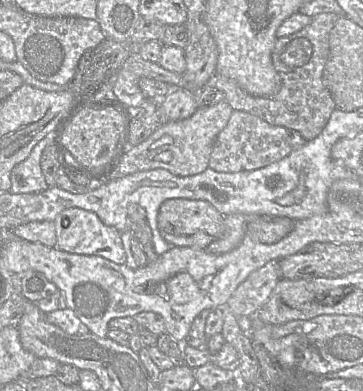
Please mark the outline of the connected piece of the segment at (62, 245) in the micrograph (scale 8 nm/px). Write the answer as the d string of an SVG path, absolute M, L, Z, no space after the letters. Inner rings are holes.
M71 207L60 212L54 223L58 249L74 254L100 256L117 264L126 264L121 232L115 227L105 225L96 213Z

